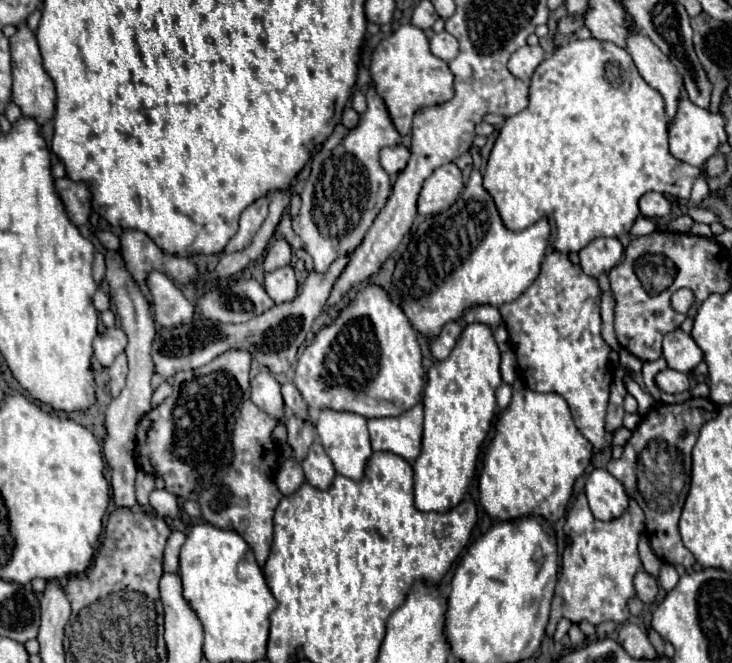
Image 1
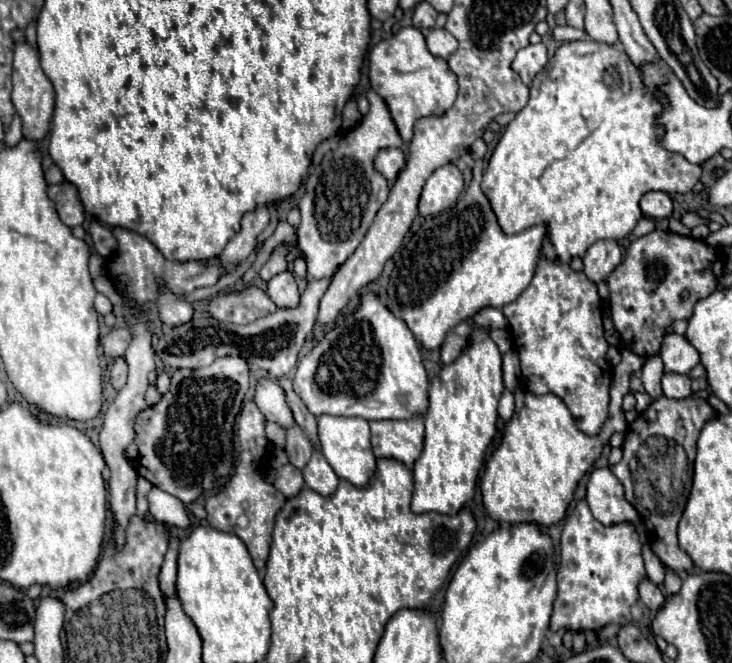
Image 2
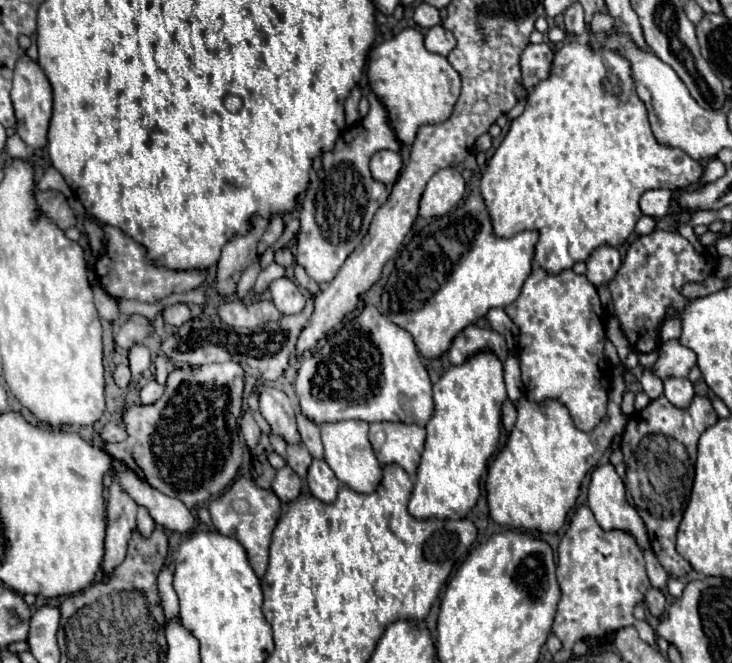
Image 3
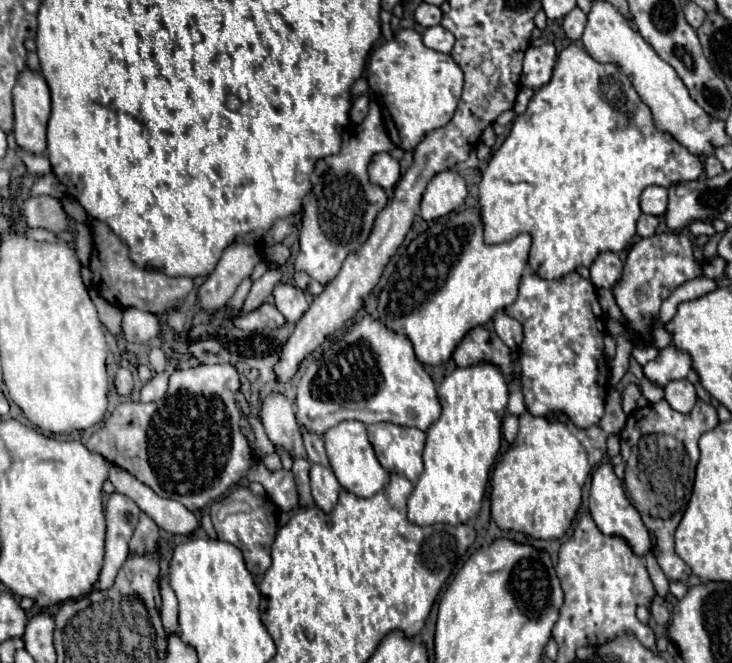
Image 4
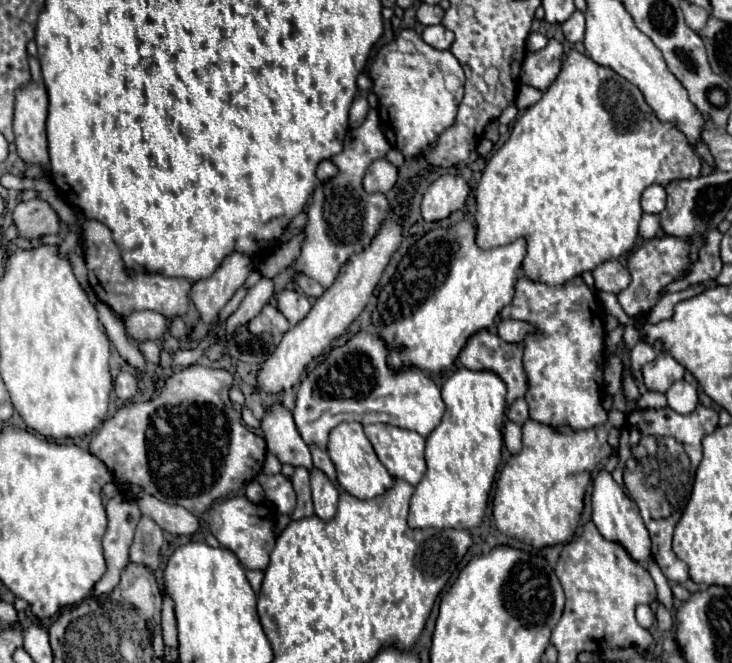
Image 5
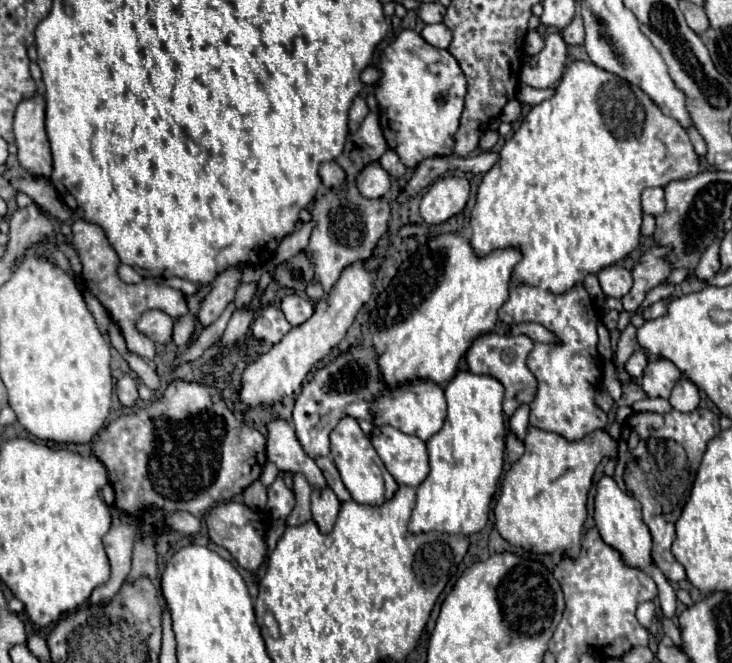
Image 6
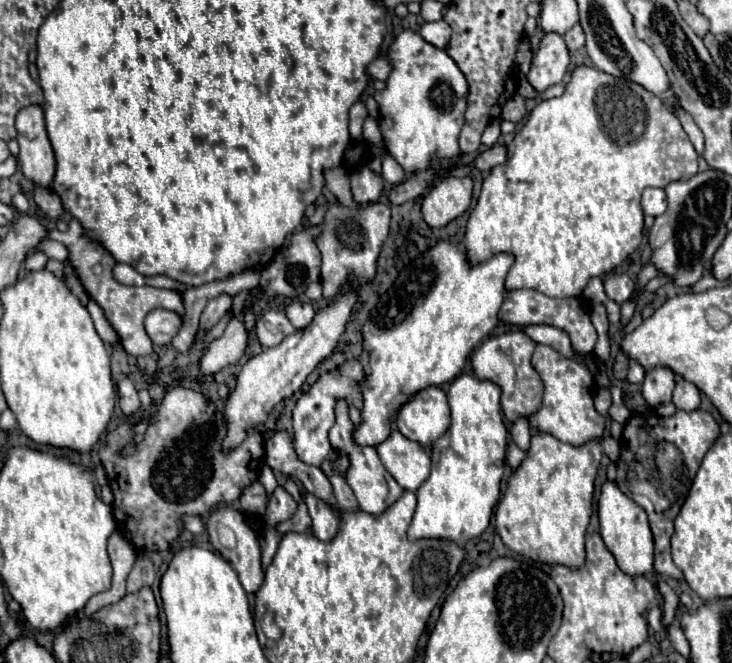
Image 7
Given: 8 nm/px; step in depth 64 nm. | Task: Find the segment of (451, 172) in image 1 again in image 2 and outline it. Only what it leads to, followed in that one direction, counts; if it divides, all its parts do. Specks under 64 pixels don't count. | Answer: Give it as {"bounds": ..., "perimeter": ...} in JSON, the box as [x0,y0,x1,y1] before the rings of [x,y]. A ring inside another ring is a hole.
{"bounds":[418,164,464,216],"perimeter":[[[454,164],[438,168],[424,184],[418,204],[420,216],[436,216],[452,208],[462,190],[464,190],[464,178]]]}

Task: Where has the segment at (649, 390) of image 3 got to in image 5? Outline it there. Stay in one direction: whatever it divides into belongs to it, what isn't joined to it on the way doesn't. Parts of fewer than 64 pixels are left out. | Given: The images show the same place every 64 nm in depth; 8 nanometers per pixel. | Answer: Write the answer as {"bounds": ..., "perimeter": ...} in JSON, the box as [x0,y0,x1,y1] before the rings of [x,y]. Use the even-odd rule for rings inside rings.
{"bounds":[636,392,668,410],"perimeter":[[[646,392],[644,396],[640,396],[640,400],[636,404],[638,404],[638,408],[654,408],[654,410],[668,406],[666,396],[658,394],[658,392]]]}

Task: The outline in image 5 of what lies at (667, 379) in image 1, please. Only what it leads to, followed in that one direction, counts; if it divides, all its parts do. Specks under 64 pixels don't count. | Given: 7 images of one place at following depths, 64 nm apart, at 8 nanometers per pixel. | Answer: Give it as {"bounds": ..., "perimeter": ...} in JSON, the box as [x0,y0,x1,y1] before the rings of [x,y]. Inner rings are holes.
{"bounds":[666,380,698,414],"perimeter":[[[686,380],[674,382],[672,388],[666,392],[666,398],[668,398],[668,406],[680,414],[690,414],[698,404],[696,386]]]}

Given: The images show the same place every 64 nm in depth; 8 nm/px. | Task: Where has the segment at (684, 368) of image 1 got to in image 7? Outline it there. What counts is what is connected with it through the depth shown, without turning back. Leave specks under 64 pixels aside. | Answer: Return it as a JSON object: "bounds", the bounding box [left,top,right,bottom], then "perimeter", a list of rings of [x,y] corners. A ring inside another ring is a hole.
{"bounds":[642,368,674,408],"perimeter":[[[654,368],[646,372],[646,378],[642,382],[642,396],[648,406],[656,408],[660,404],[672,402],[672,390],[674,390],[674,372],[670,368]]]}

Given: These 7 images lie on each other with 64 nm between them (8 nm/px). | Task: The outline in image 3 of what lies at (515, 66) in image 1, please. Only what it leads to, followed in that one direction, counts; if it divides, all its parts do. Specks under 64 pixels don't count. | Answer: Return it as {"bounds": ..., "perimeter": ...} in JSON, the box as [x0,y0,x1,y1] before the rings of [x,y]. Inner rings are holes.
{"bounds":[520,42,554,92],"perimeter":[[[546,42],[526,46],[526,50],[520,56],[520,68],[522,68],[522,82],[528,92],[538,82],[548,78],[552,60],[554,60],[554,52]]]}

